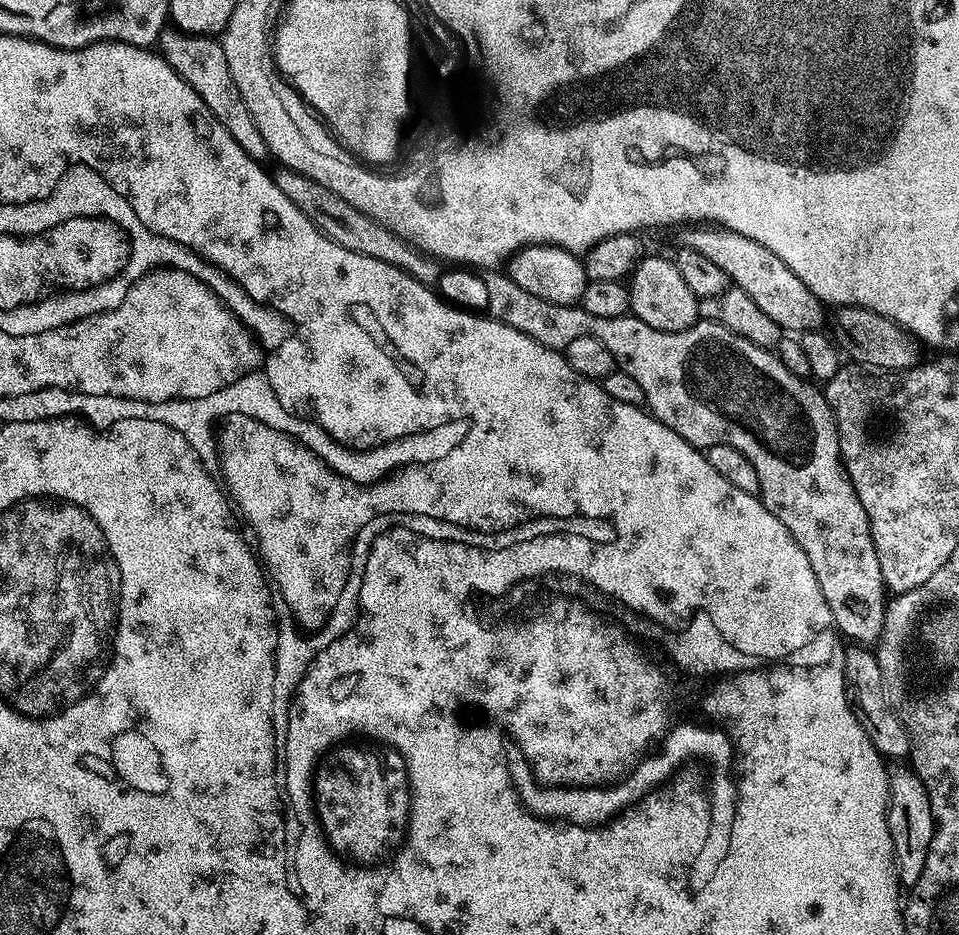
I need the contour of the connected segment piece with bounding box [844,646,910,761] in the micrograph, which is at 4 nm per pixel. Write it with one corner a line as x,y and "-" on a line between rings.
852,646
845,651
844,687
848,690
848,703
852,705
852,713
856,715
862,730
866,730
870,742
880,755
889,761
896,760
899,756
907,757
910,752
908,732
890,706
888,691
884,685
882,670
876,661
875,651
864,646

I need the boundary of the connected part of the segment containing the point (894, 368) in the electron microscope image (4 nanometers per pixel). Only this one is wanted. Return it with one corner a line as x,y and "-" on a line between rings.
845,304
837,307
835,339
838,347
845,357
848,356
853,365
867,366
872,370
883,370
885,372
900,372
904,368
913,368
921,363
922,351
912,333
905,328
900,328
890,318
886,318
877,312
871,312
865,308
859,308
857,304

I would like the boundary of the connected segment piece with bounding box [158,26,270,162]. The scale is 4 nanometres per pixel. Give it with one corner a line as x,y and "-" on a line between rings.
175,26
165,27
160,34
158,51
166,63
186,81
206,102
206,110
226,126
230,138
250,154
250,158
264,162
270,153
266,146
266,138
262,138
258,126
254,126
254,118
250,118
250,110
246,110
246,102
242,102
242,94
238,94
238,86
234,86
234,78
230,74
230,66
226,62
226,50
222,50
219,39
206,36
189,36

